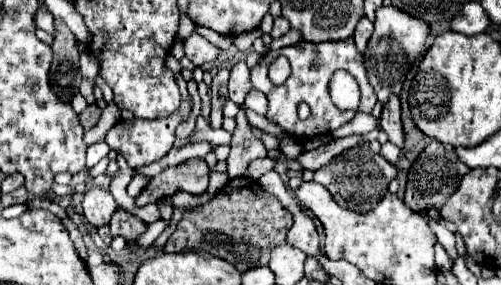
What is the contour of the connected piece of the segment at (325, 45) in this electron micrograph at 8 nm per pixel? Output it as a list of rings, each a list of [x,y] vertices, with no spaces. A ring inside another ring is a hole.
[[[346,38],[346,40],[338,40],[338,42],[322,42],[322,44],[300,42],[296,46],[286,46],[282,50],[268,50],[260,58],[256,68],[252,68],[250,80],[252,80],[252,88],[264,92],[266,98],[268,98],[268,112],[266,112],[268,120],[276,122],[278,126],[282,126],[282,130],[286,134],[290,134],[298,140],[312,140],[316,136],[326,136],[326,134],[334,132],[338,126],[346,124],[356,114],[356,110],[338,110],[330,100],[328,82],[330,82],[332,72],[338,70],[338,68],[348,70],[358,80],[358,86],[360,86],[360,92],[362,92],[358,112],[372,112],[372,108],[376,104],[376,98],[374,98],[374,90],[370,90],[370,84],[368,84],[368,78],[366,78],[366,68],[364,68],[364,62],[362,62],[362,54],[354,46],[354,38]],[[276,56],[286,56],[290,66],[292,66],[292,72],[290,72],[288,80],[280,86],[272,84],[270,78],[268,78],[268,66]],[[298,102],[306,102],[310,106],[312,114],[310,114],[308,120],[298,118],[298,114],[296,114]]]

